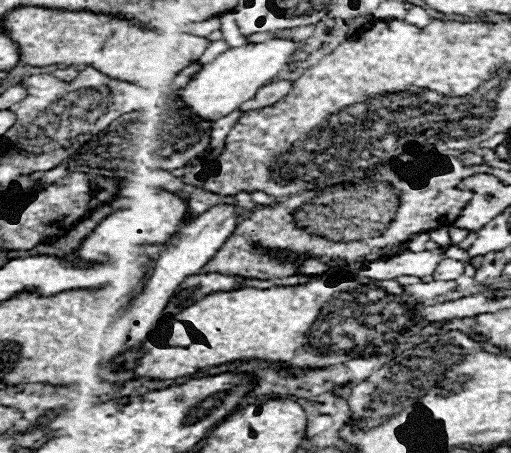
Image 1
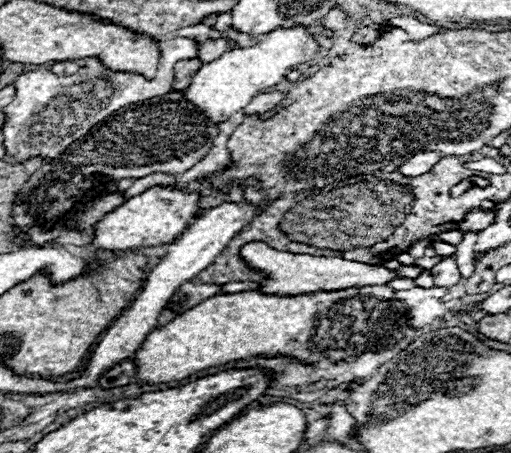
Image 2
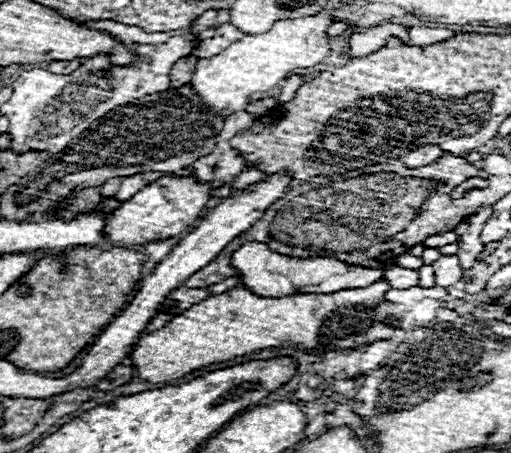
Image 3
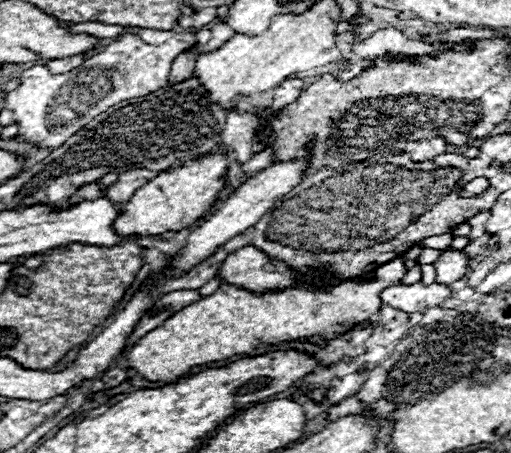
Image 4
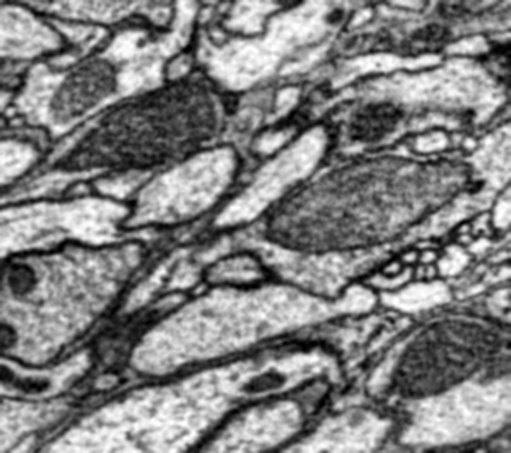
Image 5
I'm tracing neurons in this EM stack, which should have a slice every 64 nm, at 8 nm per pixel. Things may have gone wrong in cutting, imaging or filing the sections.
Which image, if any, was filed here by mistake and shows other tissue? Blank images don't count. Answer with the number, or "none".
none

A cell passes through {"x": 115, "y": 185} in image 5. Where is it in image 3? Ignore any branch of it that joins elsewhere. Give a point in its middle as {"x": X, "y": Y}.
{"x": 130, "y": 185}

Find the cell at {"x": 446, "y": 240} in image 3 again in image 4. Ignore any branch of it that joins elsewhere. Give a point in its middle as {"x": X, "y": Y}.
{"x": 439, "y": 243}

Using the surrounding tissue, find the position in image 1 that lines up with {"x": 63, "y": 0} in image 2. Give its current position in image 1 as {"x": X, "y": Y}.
{"x": 62, "y": 5}

